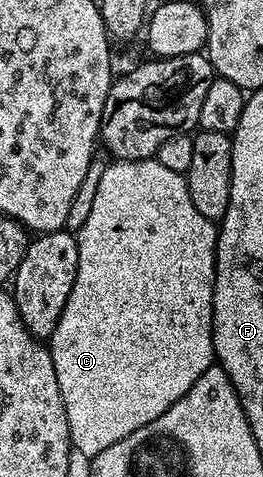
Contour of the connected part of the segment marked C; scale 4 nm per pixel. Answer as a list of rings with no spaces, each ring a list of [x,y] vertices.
[[[155,159],[146,161],[111,162],[100,173],[96,181],[96,190],[92,193],[92,202],[88,205],[88,214],[84,217],[80,229],[76,233],[78,243],[78,271],[74,275],[74,287],[70,287],[70,295],[66,299],[66,307],[62,307],[62,315],[54,327],[50,338],[50,352],[54,359],[54,375],[58,375],[58,391],[62,391],[62,407],[66,407],[66,423],[70,427],[70,439],[73,449],[82,451],[90,458],[97,457],[106,447],[118,443],[118,439],[126,439],[138,427],[146,427],[146,423],[158,419],[194,383],[198,383],[198,375],[209,369],[214,363],[212,347],[212,304],[214,303],[214,287],[216,286],[216,239],[217,226],[206,215],[198,212],[198,207],[190,199],[187,176],[178,171],[169,171]]]

